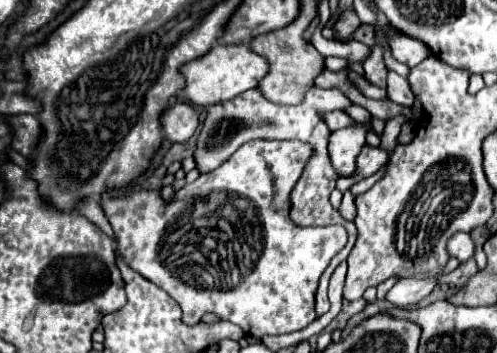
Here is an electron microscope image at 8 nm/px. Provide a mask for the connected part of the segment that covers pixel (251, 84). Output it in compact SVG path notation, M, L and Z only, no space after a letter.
M248 44L214 46L206 56L182 66L182 74L186 78L184 94L194 106L212 106L218 102L226 102L250 88L256 88L258 82L268 74L268 66L270 64L266 62L266 58L250 50Z

